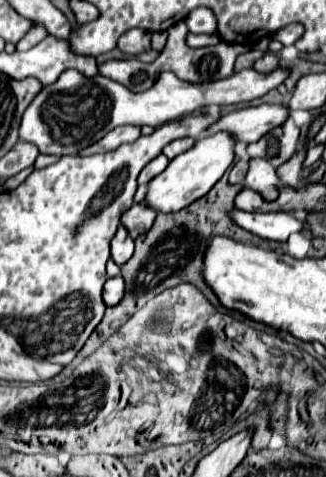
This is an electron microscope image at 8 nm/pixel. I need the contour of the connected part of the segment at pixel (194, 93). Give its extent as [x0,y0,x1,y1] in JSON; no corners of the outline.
[19,69,287,157]

